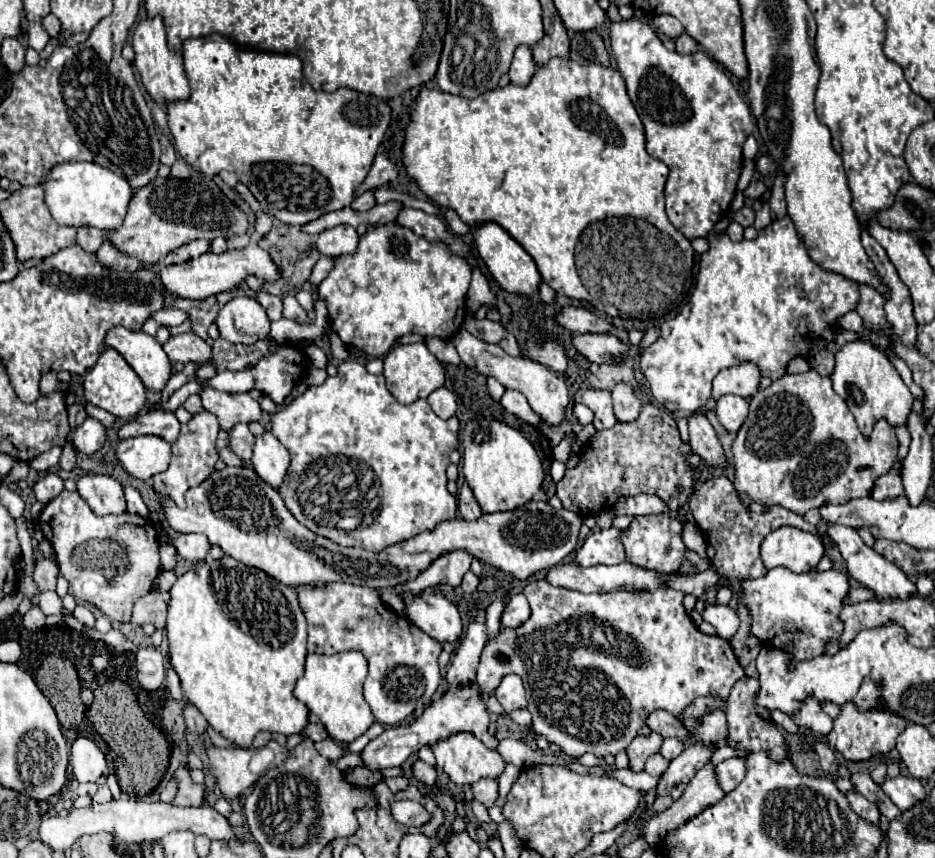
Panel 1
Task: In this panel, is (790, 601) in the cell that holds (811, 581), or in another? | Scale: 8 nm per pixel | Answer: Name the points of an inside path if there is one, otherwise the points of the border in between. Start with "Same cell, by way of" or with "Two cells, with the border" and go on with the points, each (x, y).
Same cell, by way of (793, 584)

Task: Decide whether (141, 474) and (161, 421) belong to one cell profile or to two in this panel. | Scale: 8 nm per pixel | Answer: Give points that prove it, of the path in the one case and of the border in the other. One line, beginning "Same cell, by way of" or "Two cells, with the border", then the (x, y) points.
Two cells, with the border (119, 441), (153, 434), (154, 436), (164, 438), (171, 445)

